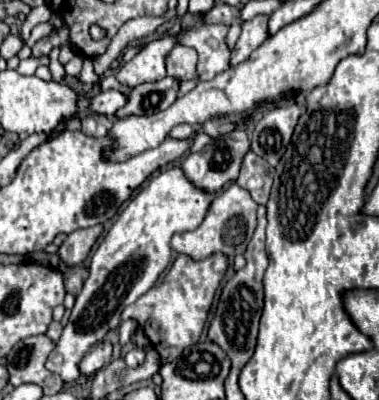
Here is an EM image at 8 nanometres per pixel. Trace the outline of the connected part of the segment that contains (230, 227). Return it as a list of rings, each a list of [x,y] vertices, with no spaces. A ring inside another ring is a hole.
[[[232,182],[222,194],[218,194],[206,212],[206,218],[202,224],[192,232],[182,232],[172,236],[172,250],[180,254],[188,254],[194,260],[204,260],[212,256],[214,252],[224,252],[228,258],[236,254],[244,254],[254,228],[256,228],[256,208],[258,204],[252,200],[248,190],[240,188],[236,182]]]

